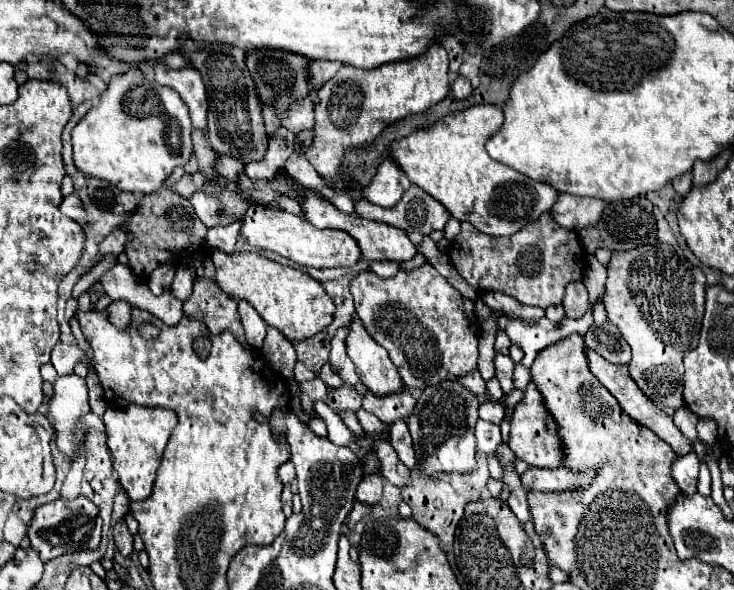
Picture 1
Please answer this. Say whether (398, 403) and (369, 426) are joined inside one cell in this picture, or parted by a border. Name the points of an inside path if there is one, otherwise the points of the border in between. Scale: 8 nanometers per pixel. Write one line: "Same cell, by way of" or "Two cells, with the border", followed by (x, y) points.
Two cells, with the border (361, 409), (366, 410), (366, 412), (371, 412), (374, 416), (378, 417), (378, 420), (380, 420), (380, 422), (390, 425)

